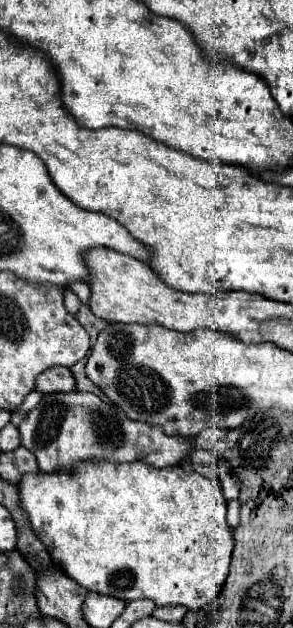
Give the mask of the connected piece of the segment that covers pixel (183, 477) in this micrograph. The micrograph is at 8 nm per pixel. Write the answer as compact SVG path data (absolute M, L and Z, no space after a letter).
M86 462L78 464L74 474L36 474L36 476L24 476L18 488L21 506L28 510L32 528L36 536L42 540L42 544L48 548L50 556L54 562L60 564L60 568L74 578L80 586L84 586L90 592L106 594L112 598L120 598L124 602L132 602L138 598L148 598L154 600L156 606L184 606L186 610L202 610L208 606L222 590L226 576L228 576L228 566L232 560L232 550L234 550L234 538L232 538L232 528L226 522L226 498L222 498L220 484L200 476L192 468L152 468L146 466L144 462L134 462L134 464L112 464L112 462Z

